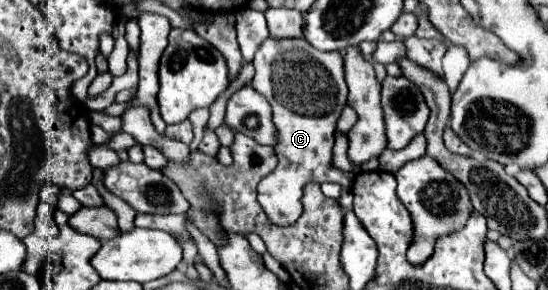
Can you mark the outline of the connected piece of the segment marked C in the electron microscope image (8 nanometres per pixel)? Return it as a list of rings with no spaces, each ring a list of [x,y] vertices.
[[[269,37],[259,45],[253,67],[255,67],[255,77],[251,85],[269,101],[273,109],[271,119],[277,129],[275,153],[279,157],[277,169],[271,175],[263,177],[259,183],[259,203],[275,225],[291,225],[299,219],[303,211],[301,195],[303,195],[303,185],[307,181],[315,181],[315,183],[329,181],[329,183],[339,183],[341,187],[349,187],[355,179],[353,173],[337,171],[331,165],[337,119],[343,107],[347,105],[347,85],[343,79],[343,55],[341,51],[319,51],[305,37],[297,37],[297,39],[271,39]]]

